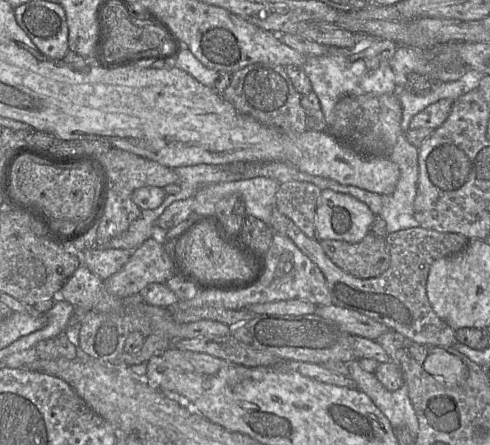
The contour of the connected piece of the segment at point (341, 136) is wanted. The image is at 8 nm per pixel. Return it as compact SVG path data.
M364 94L364 95L351 95L342 97L335 105L335 121L334 124L328 128L328 132L335 138L343 142L344 144L350 146L359 154L365 157L389 157L397 140L400 135L402 135L401 130L401 120L402 120L402 106L399 101L398 96L395 94Z

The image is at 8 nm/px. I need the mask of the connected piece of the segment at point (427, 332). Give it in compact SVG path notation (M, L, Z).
M277 208L273 209L270 227L275 234L290 238L319 267L326 279L332 305L378 321L417 344L453 347L458 343L455 330L433 311L427 298L426 282L433 262L460 252L467 246L470 240L465 236L419 226L387 234L385 242L390 255L388 269L375 278L361 279L335 265L322 249L319 240L307 237Z

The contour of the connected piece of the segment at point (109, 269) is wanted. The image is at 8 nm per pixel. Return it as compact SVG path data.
M94 246L79 255L81 257L81 263L105 281L127 263L131 252L127 249Z

